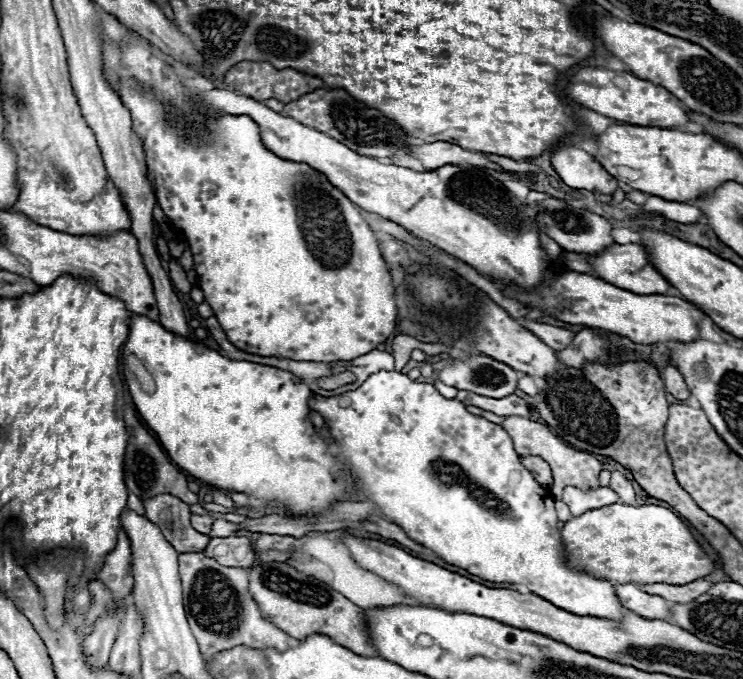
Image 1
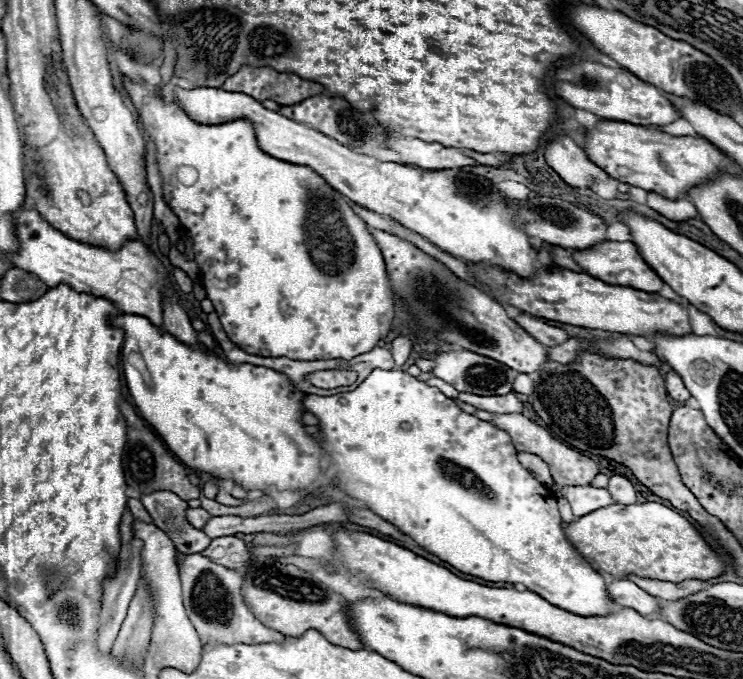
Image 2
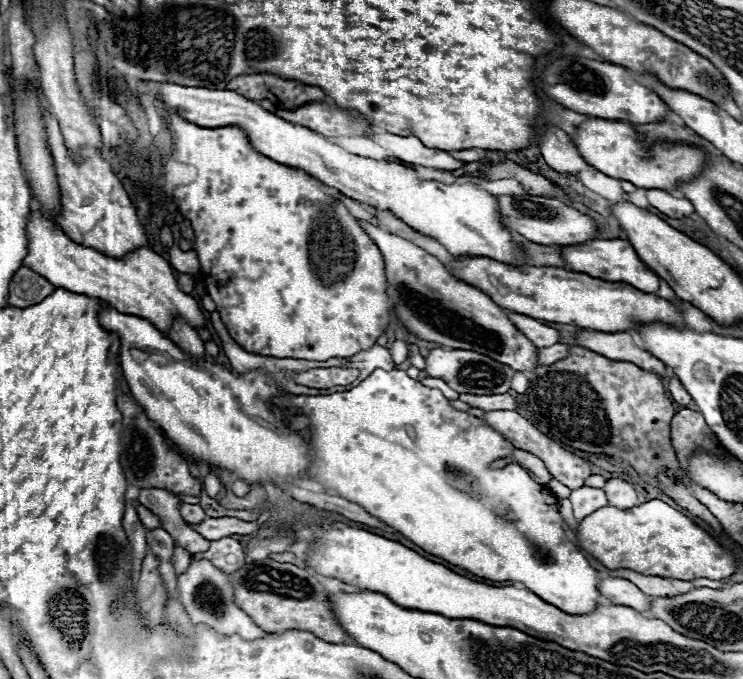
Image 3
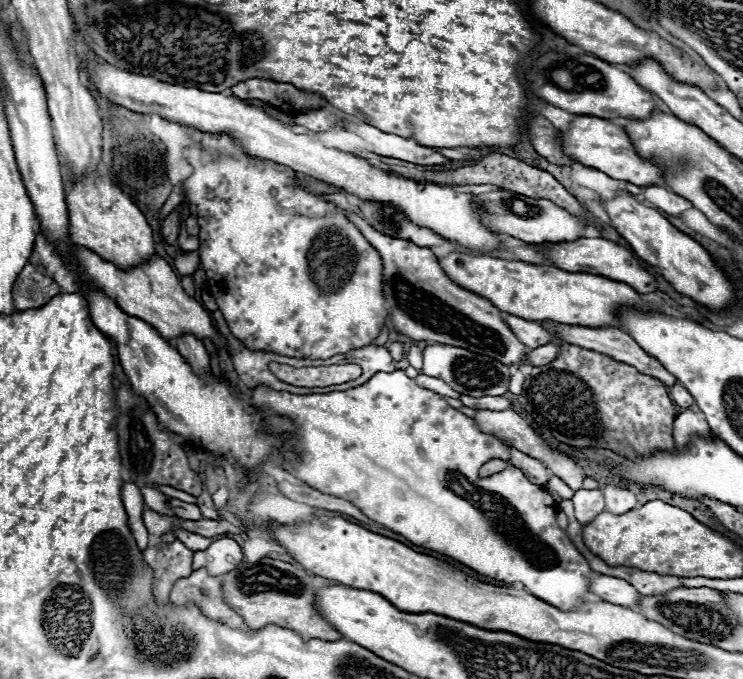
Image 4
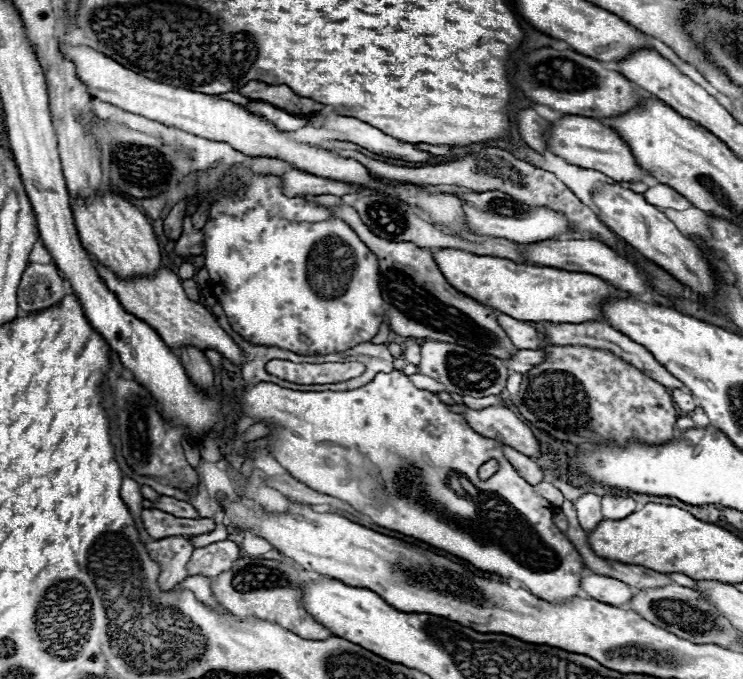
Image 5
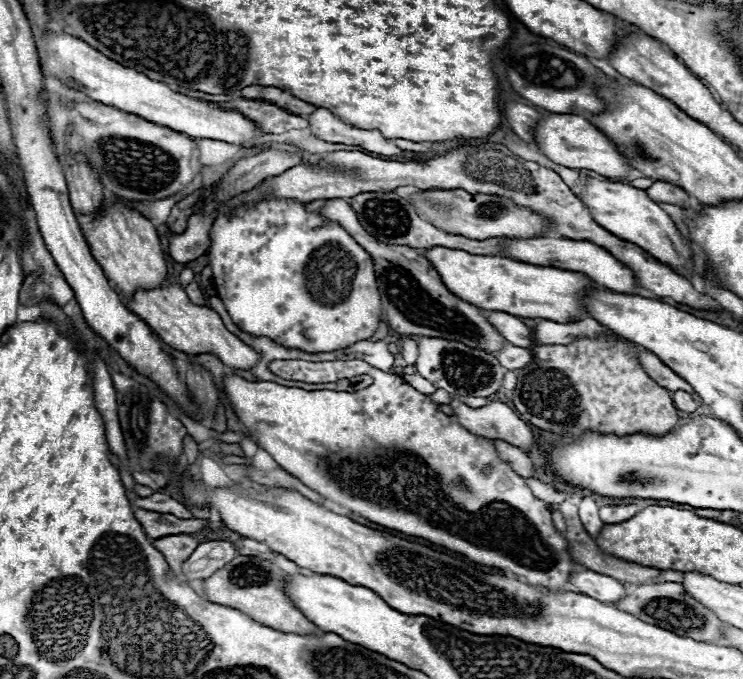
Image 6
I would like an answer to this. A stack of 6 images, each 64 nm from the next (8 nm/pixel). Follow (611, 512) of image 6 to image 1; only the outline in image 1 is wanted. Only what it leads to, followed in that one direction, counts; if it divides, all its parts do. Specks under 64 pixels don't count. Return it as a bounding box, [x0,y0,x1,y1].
[610,472,636,504]

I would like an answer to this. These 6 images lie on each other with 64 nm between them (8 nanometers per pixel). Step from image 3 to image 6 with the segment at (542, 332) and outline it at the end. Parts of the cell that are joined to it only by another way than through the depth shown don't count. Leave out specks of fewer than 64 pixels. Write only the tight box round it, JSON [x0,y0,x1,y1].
[484,312,532,348]

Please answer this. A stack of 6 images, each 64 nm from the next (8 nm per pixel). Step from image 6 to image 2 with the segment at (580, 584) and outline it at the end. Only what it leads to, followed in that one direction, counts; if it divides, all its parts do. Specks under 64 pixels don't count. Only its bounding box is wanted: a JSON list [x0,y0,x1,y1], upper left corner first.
[606,580,660,616]

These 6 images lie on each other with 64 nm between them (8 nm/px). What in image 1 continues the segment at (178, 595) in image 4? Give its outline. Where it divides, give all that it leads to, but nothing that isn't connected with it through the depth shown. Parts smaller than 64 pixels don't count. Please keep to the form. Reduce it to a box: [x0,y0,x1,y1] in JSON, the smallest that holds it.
[178,552,290,660]

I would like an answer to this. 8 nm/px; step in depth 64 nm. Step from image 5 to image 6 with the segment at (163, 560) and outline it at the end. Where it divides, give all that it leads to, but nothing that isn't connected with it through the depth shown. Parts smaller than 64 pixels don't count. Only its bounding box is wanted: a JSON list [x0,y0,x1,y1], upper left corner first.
[154,532,206,574]

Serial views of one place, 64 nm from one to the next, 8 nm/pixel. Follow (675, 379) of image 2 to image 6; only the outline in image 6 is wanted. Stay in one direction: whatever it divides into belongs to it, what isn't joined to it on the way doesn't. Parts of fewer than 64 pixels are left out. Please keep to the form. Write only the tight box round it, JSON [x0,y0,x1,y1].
[672,390,698,412]

